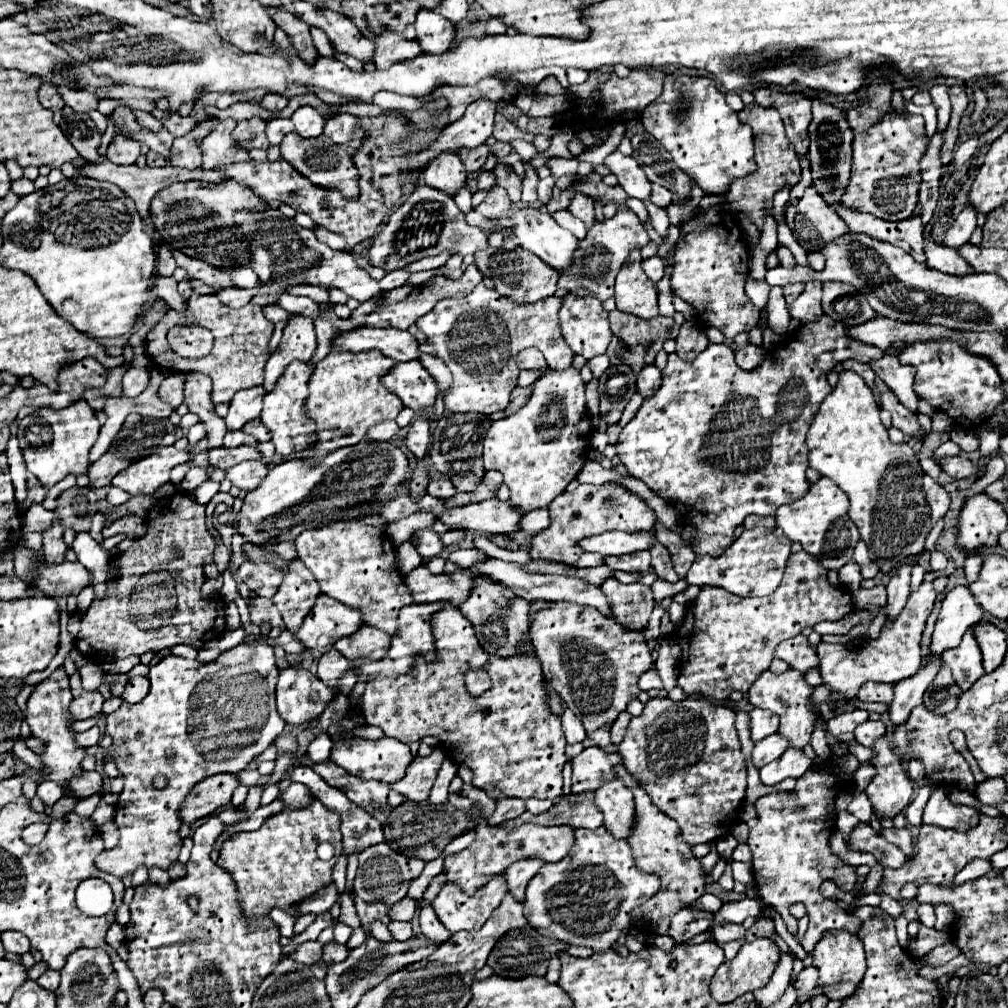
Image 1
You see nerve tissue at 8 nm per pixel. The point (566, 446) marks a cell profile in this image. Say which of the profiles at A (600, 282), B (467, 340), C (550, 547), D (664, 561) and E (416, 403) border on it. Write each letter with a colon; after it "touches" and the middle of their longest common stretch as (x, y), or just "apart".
A: apart
B: touches (543, 356)
C: touches (555, 497)
D: apart
E: apart

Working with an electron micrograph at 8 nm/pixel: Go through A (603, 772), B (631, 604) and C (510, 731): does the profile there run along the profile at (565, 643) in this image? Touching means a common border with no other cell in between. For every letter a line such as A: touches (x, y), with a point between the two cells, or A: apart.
A: touches (605, 750)
B: touches (624, 626)
C: touches (541, 665)

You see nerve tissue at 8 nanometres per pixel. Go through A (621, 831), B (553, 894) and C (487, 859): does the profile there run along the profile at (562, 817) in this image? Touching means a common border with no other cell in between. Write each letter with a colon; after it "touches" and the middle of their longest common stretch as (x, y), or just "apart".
A: touches (599, 812)
B: touches (589, 828)
C: touches (537, 824)

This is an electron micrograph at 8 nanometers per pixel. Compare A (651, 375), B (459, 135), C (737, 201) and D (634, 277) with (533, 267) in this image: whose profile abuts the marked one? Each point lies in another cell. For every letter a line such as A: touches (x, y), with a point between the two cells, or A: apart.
A: apart
B: apart
C: apart
D: apart

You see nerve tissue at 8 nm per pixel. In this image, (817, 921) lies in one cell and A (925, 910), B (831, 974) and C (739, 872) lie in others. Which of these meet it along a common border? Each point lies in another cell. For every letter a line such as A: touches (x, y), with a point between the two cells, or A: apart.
A: apart
B: touches (831, 929)
C: touches (752, 871)

